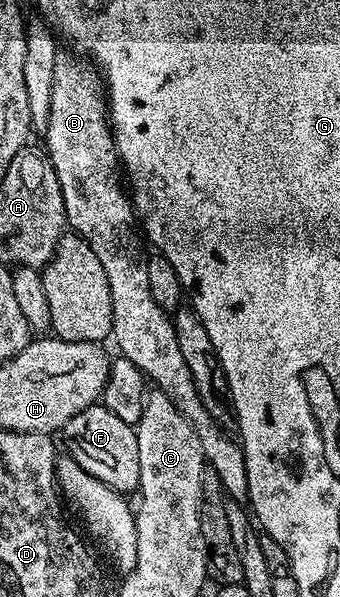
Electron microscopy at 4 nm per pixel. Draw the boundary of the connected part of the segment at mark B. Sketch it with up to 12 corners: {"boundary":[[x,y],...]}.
{"boundary":[[59,57],[45,153],[112,292],[112,342],[176,404],[226,490],[246,453],[152,298],[104,79]]}

